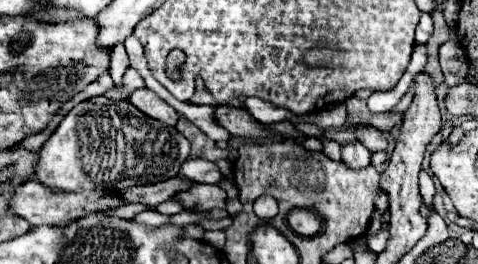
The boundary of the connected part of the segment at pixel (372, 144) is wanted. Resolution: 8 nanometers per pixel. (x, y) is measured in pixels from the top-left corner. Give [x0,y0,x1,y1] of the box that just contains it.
[354,128,388,152]

